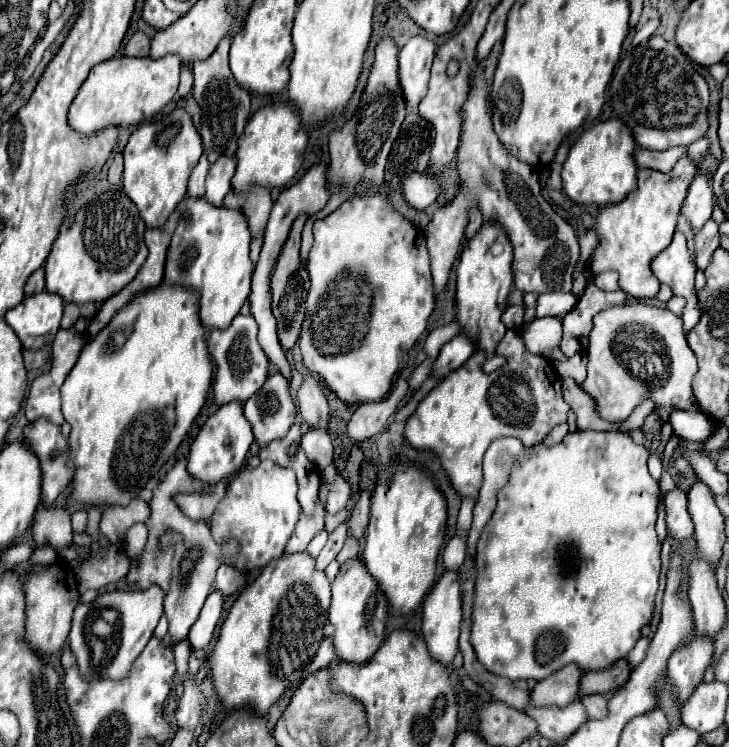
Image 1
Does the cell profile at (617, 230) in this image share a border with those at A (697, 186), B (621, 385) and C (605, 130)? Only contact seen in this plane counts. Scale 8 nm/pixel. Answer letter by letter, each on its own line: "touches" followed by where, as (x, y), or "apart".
A: touches (687, 191)
B: touches (637, 298)
C: touches (627, 195)

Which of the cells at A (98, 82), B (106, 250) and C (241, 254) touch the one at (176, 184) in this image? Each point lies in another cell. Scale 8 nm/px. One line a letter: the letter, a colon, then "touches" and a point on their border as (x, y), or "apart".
A: touches (144, 121)
B: touches (135, 206)
C: touches (180, 202)

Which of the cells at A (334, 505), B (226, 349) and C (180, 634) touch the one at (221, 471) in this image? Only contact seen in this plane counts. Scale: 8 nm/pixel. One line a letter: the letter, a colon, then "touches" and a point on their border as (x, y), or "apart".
A: apart
B: touches (231, 401)
C: touches (194, 476)

